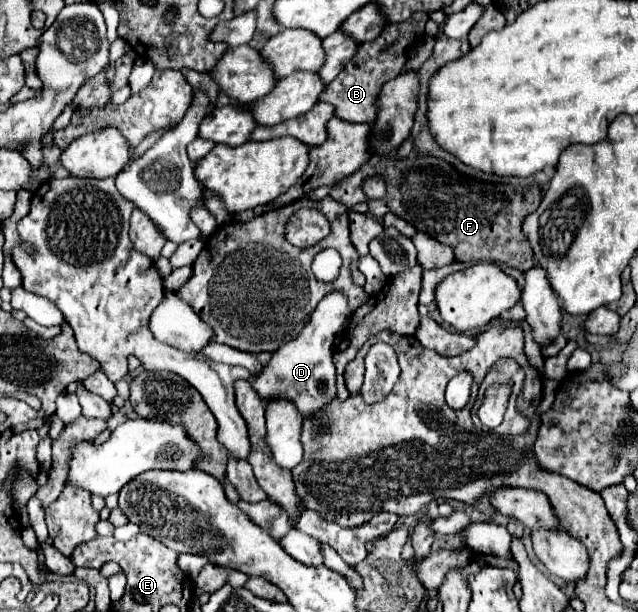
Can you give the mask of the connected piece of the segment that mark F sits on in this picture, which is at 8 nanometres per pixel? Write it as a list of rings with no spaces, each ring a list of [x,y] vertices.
[[[379,158],[373,170],[387,180],[387,196],[369,202],[369,212],[383,218],[387,212],[409,222],[417,232],[437,238],[441,244],[453,246],[457,262],[505,262],[517,270],[531,270],[535,266],[533,252],[521,232],[525,214],[531,214],[541,202],[539,186],[519,186],[481,182],[459,174],[449,162],[429,158]]]

